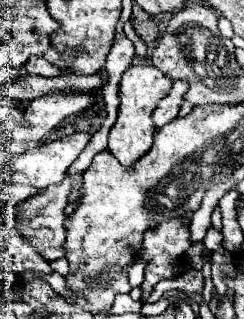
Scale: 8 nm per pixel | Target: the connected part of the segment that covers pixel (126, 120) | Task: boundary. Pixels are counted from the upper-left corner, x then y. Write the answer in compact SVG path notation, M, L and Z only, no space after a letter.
M135 61L121 77L119 83L119 117L117 123L113 125L109 133L109 151L117 157L117 161L125 167L133 167L139 157L143 157L151 145L153 145L153 135L157 127L153 125L153 109L157 109L157 101L161 97L167 97L173 81L165 77L157 67L153 67L149 61Z

